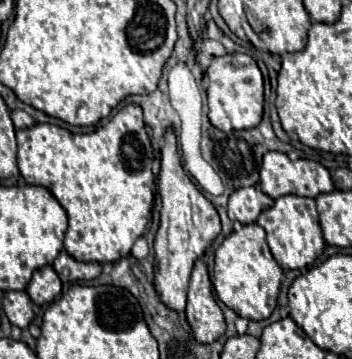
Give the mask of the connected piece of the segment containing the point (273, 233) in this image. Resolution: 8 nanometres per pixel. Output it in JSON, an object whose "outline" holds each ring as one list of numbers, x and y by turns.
{"outline":[[293,194,281,196,275,200,275,204,271,208,263,210,255,222,265,228,267,244,283,270,309,268,321,256,321,252,325,248,313,198,301,198,301,196,293,196]]}

